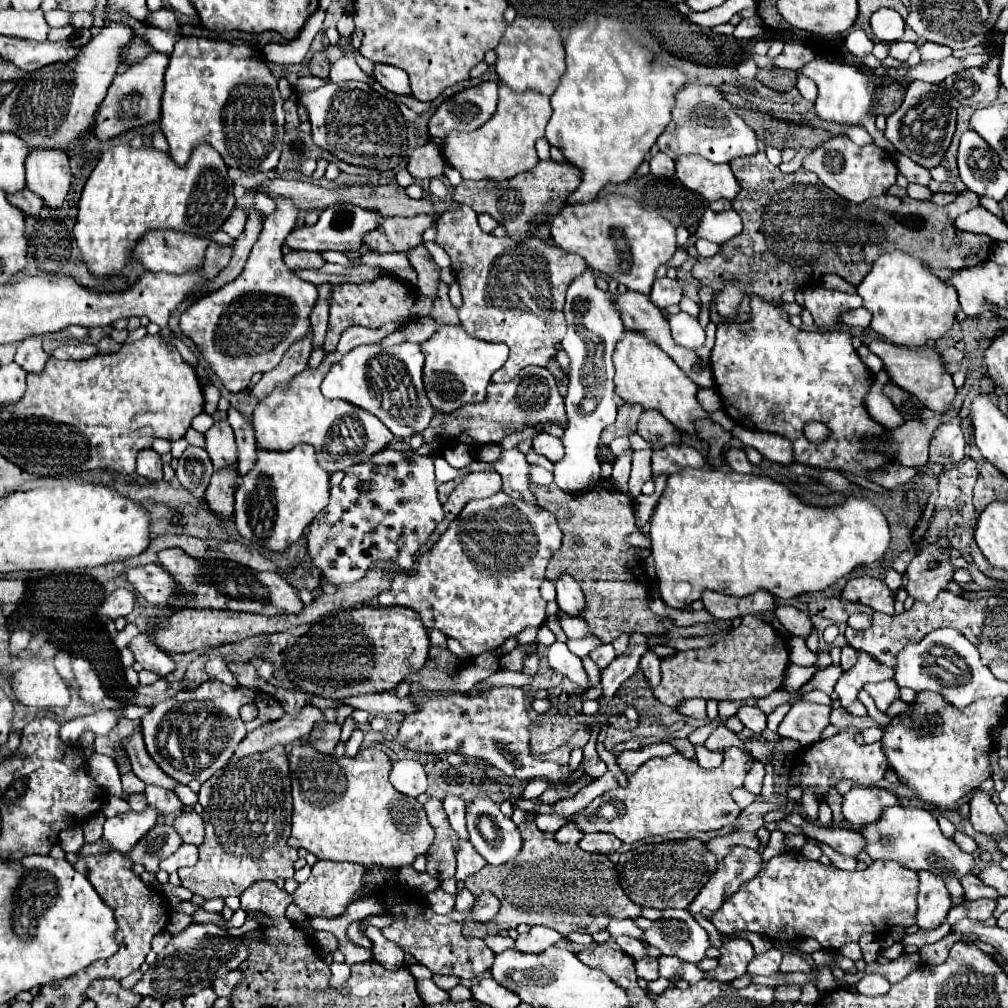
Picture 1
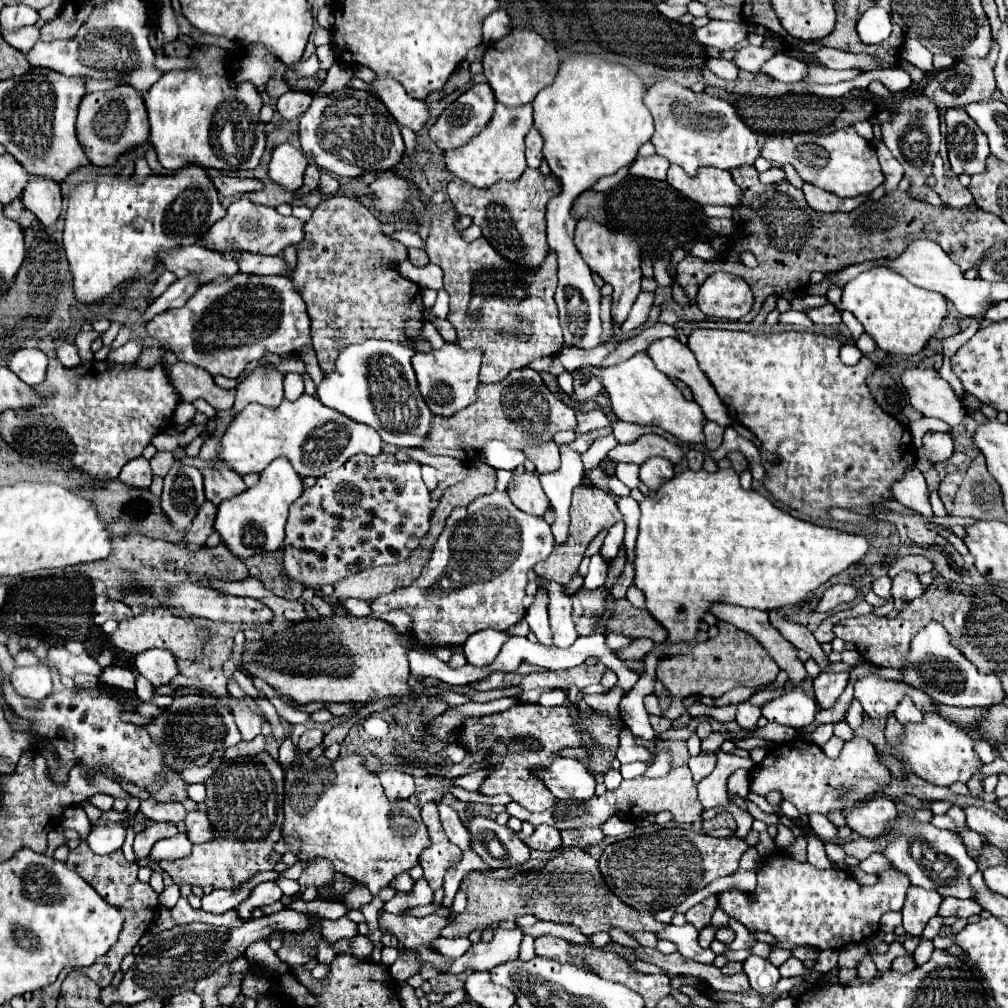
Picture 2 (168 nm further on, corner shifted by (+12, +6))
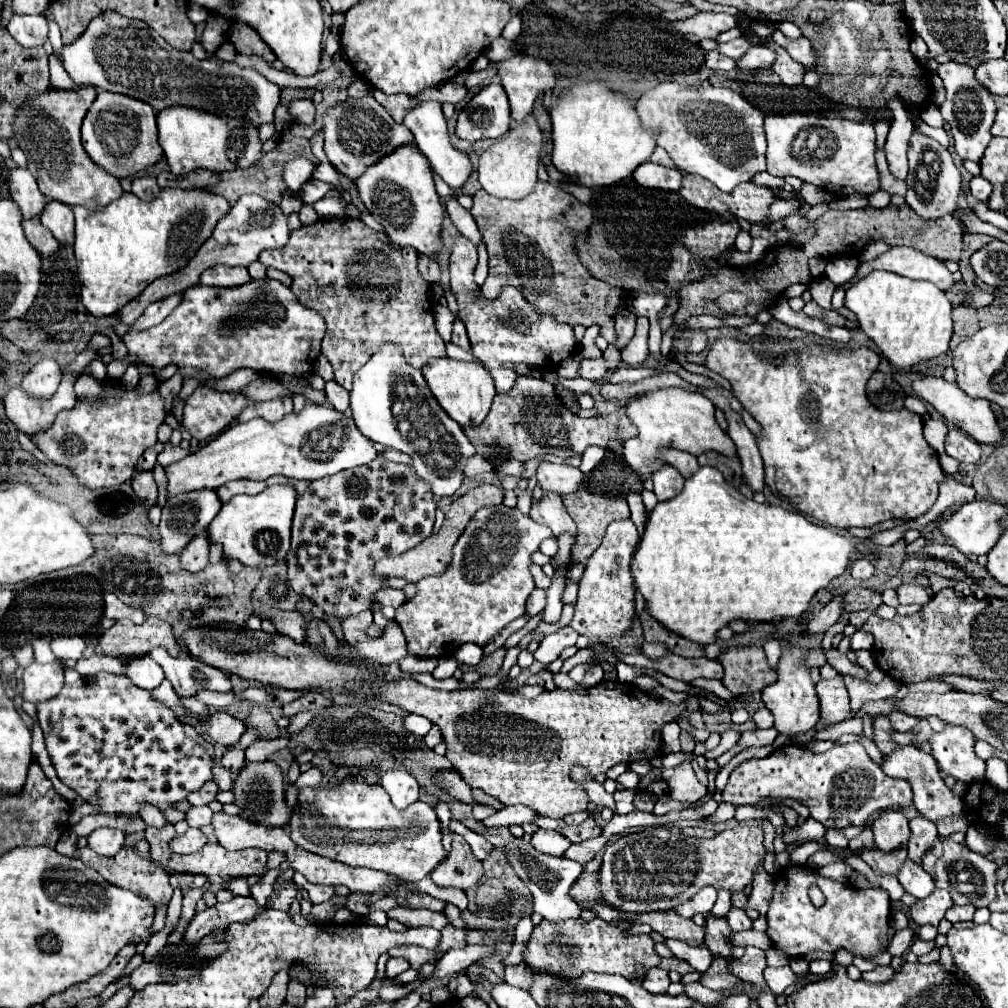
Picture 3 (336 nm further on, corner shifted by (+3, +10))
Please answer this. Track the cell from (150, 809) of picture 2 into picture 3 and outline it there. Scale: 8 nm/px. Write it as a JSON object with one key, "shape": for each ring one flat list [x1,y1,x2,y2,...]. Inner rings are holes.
{"shape":[[200,806,200,808,192,808,188,814,186,814,186,822,192,826,192,828,202,828,206,824,212,822,212,810,208,806]]}

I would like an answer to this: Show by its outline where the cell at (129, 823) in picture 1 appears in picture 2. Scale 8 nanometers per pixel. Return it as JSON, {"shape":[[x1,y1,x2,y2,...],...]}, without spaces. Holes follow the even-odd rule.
{"shape":[[107,820,93,826,87,844,95,854,103,856,103,854,111,854,113,850,119,850,125,842,125,836,127,836,127,828,121,822]]}

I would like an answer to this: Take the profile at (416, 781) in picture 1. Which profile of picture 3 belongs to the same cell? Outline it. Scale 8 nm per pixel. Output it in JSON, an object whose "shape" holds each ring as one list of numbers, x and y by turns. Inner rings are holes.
{"shape":[[390,770,390,772,384,772,382,776,382,786,384,790,388,792,392,804,398,808,398,810,404,810,406,806,410,806,412,802,418,800,418,782,414,780,414,776,406,770]]}

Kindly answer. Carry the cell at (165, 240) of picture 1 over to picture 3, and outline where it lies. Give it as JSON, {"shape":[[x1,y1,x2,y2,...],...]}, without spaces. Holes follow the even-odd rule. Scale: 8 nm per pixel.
{"shape":[[214,266,208,268,206,272,202,272,200,284,206,286,242,286,246,282,250,282,250,274,246,270,246,266,238,266,238,268,230,268,230,266]]}

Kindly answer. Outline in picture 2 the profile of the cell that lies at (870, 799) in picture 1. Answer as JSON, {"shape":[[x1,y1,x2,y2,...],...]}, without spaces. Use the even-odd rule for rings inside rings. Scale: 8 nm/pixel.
{"shape":[[873,796,873,800,863,800,859,806,845,814,847,826,865,838,877,838,885,832,885,822,897,816,895,802,887,796]]}

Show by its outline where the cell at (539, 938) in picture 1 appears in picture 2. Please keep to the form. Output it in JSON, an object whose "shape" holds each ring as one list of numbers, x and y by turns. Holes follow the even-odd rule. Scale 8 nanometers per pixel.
{"shape":[[497,928,493,930,493,938,489,942,475,942,461,958,453,960,453,968,449,974,459,974,465,970,489,970,497,964,519,958,523,932,521,928]]}

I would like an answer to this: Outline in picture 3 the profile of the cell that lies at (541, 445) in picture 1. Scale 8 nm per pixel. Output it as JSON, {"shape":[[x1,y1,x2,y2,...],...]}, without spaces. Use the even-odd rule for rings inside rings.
{"shape":[[540,462,538,472,536,472,536,480,544,492,568,496,582,486,584,474,578,468,570,468,566,464]]}

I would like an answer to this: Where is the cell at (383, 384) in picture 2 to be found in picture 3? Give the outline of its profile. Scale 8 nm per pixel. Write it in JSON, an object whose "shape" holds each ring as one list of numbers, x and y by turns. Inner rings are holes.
{"shape":[[394,344,376,352,354,376,350,410,358,430,384,448,412,456,412,470,432,486,436,498,456,494,464,480,464,466,476,454,458,422,454,422,432,396,420,370,406,364]]}

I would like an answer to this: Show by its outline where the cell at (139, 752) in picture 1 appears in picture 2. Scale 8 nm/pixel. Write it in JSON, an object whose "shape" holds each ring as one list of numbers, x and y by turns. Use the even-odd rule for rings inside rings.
{"shape":[[165,772,161,778,161,786,151,792,151,796,159,802,183,802,187,798,187,784,181,780,177,772]]}

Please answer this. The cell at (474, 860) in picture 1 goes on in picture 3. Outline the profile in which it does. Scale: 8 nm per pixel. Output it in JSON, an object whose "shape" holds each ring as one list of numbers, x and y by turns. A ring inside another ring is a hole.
{"shape":[[448,904,444,914,446,914,446,918,448,918,448,924,450,924,450,926,456,926,456,928,466,928,466,924,464,924,464,918,462,918,462,912,460,912,456,906]]}

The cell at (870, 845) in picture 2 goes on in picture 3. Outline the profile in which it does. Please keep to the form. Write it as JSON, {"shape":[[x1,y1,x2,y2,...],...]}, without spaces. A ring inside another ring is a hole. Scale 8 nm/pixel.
{"shape":[[900,848,898,852,894,852,890,856,886,856,884,852,878,852,878,850,864,850,864,852,860,852,860,856,862,856,864,862,868,862,872,866,872,870,876,874,892,874,892,876,896,876,902,862,906,860,906,848]]}

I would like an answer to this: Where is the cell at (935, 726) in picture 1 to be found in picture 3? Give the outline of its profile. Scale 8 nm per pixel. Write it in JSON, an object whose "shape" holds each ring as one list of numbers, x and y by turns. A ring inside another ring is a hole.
{"shape":[[946,726,944,732,932,736,930,744,932,756,942,772,966,784,970,784,970,780,984,780,986,762,974,754,974,736,970,736,970,730]]}

